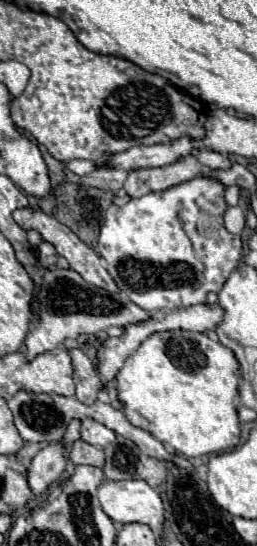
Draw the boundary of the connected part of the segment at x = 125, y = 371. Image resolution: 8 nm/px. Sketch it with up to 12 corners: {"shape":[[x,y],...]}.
{"shape":[[151,334],[115,380],[127,420],[187,458],[231,450],[239,362]]}

